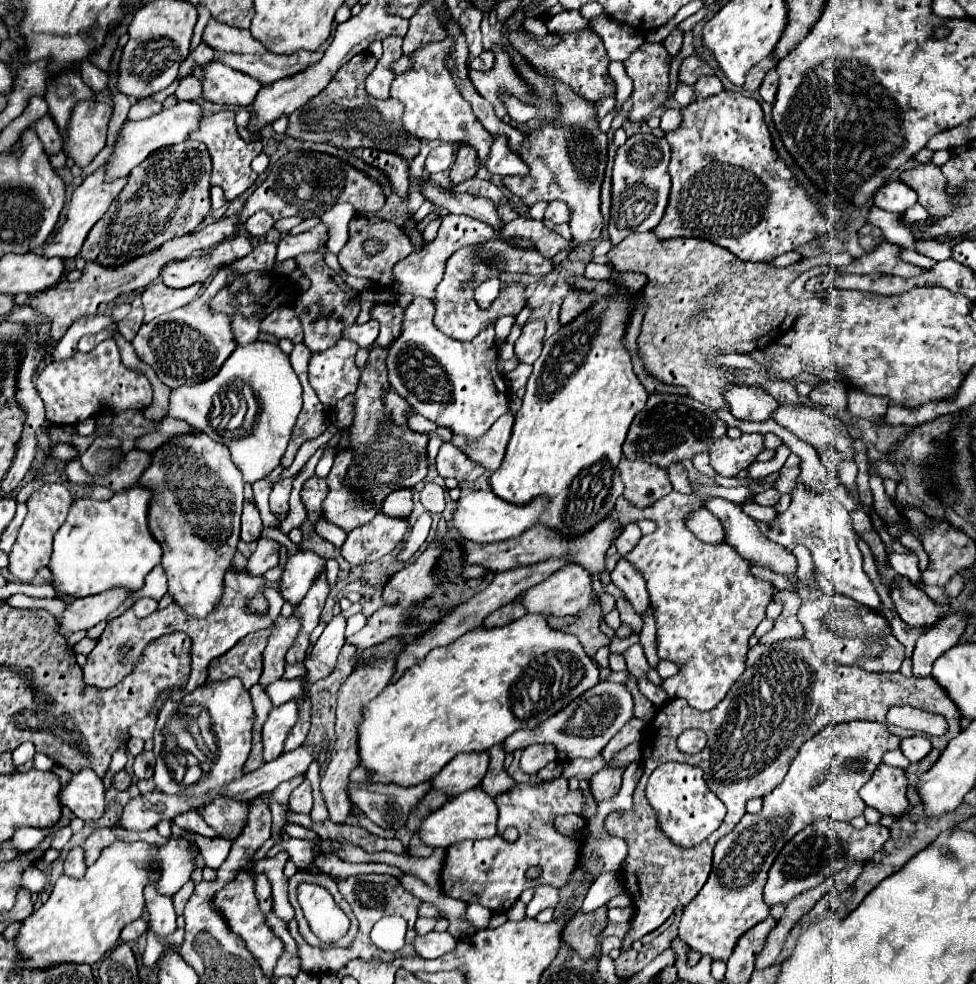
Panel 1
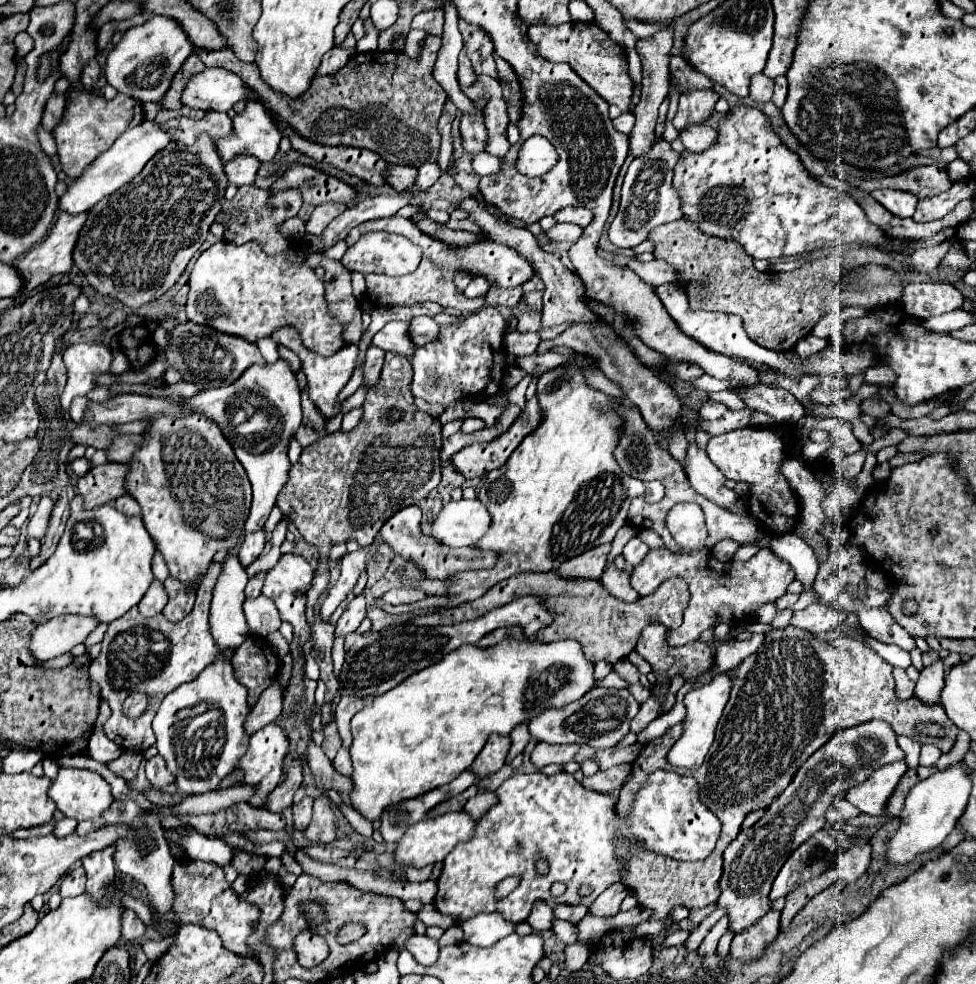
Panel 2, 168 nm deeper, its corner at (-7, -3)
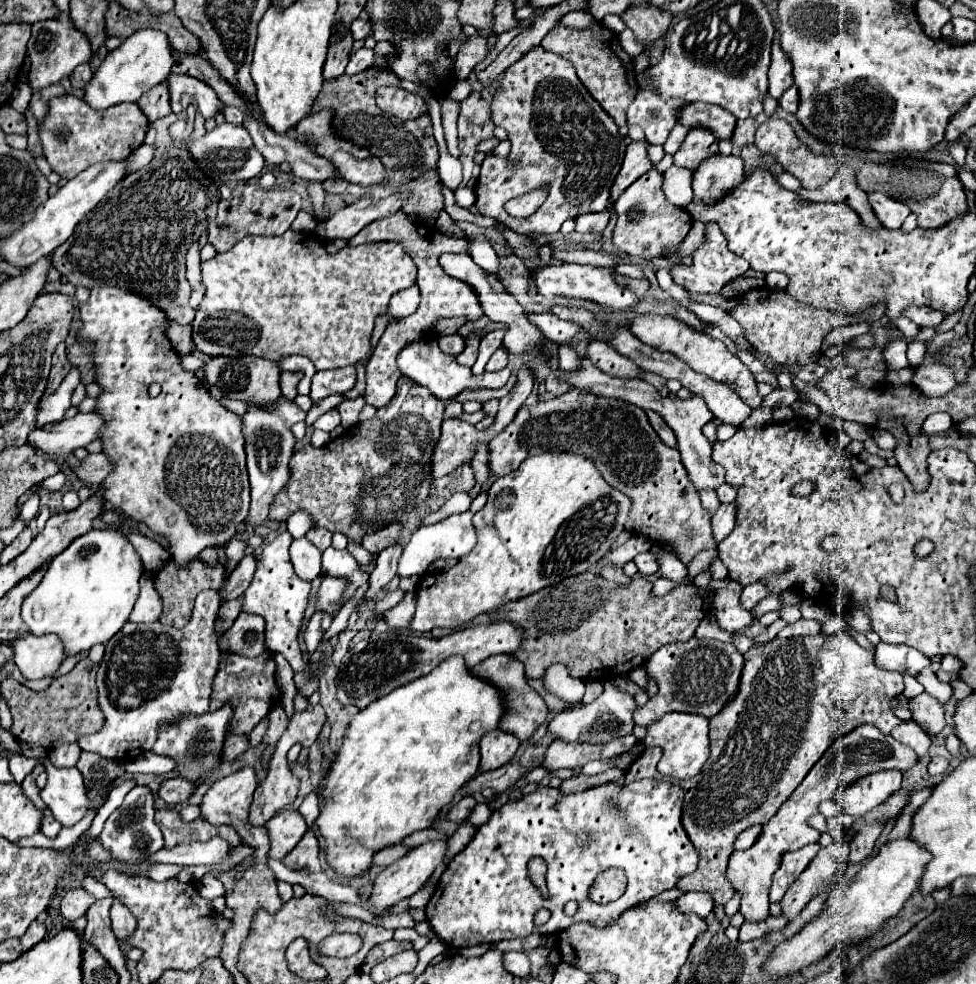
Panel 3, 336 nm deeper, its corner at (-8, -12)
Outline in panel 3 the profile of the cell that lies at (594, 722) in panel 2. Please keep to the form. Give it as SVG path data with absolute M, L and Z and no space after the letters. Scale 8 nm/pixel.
M613 681L603 683L603 693L589 705L575 705L567 711L555 715L549 725L549 733L563 741L591 741L591 743L607 743L615 737L623 737L633 729L633 711L637 709L633 695L621 691Z

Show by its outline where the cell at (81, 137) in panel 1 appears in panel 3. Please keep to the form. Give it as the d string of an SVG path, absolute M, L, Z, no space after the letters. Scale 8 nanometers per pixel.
M65 93L49 101L47 115L39 123L39 139L43 155L51 169L63 179L73 179L89 165L127 159L131 151L143 145L147 127L149 121L137 107L137 103L119 103L111 109L105 109L103 113L95 113L87 109L87 103L83 103L83 99Z

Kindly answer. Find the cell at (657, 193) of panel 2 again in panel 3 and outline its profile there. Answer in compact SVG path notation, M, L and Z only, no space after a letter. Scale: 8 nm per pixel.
M655 169L647 171L643 177L639 177L639 181L635 181L633 185L629 185L623 193L623 197L619 197L619 201L615 201L615 211L617 211L617 227L613 231L613 243L629 255L637 255L643 259L655 259L655 257L663 257L665 251L675 251L679 247L679 243L683 241L683 237L689 233L691 229L691 215L677 207L671 205L663 191L661 191L661 183L663 183L663 175Z

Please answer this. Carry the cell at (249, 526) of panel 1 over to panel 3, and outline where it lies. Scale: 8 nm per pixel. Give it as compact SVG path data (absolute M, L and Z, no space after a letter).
M255 555L243 557L239 561L239 565L229 573L229 577L219 587L219 591L217 591L219 593L219 601L227 603L231 599L237 599L247 589L247 585L251 583L253 571L255 571Z

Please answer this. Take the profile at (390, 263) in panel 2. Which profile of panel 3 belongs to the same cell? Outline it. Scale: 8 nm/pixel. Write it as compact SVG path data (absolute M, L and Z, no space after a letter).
M287 229L281 237L267 237L267 235L247 235L241 241L237 241L229 251L225 253L217 253L213 259L203 261L201 263L203 269L203 285L207 287L205 297L201 301L201 305L197 307L197 315L191 323L193 327L193 343L195 347L211 357L239 357L239 355L255 355L255 357L265 357L273 363L279 363L283 357L289 355L305 355L313 361L317 371L323 369L337 369L337 367L345 367L345 365L359 365L365 363L371 355L371 335L373 335L373 327L375 327L375 319L379 315L389 315L389 299L391 295L395 295L401 289L407 289L415 283L415 263L411 261L411 257L407 257L405 249L401 245L395 245L391 241L383 241L383 243L367 243L367 245L345 245L343 249L339 249L337 253L329 253L325 249L325 241L319 239L315 233L307 233L307 231L293 231Z

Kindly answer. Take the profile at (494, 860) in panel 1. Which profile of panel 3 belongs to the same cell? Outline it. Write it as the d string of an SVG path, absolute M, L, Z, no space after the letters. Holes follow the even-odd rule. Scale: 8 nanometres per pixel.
M641 779L625 785L609 781L593 789L571 793L567 797L563 797L559 789L541 787L515 803L505 803L499 811L493 811L489 823L477 829L473 841L459 855L455 855L443 871L439 885L425 907L427 923L435 935L453 949L527 937L531 933L551 935L581 921L607 927L615 923L627 909L633 909L647 899L673 889L681 877L695 871L699 859L681 825L681 805L683 789L679 789L679 785L657 779ZM533 857L543 857L547 863L547 897L543 897L529 879L527 861ZM609 867L621 867L625 871L627 891L609 905L597 905L589 899L589 887L595 877ZM567 901L579 903L575 917L567 917L563 913ZM539 909L551 911L551 919L541 927L533 923L533 917Z

